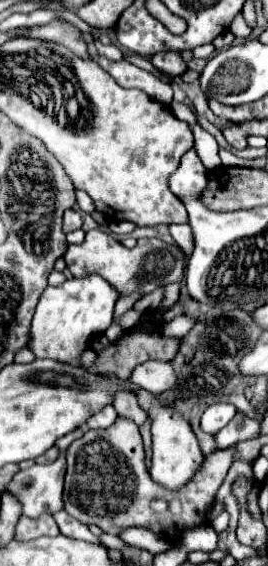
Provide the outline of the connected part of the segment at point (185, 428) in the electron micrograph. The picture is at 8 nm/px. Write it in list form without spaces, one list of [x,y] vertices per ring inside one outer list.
[[[129,383],[129,387],[137,393],[141,407],[147,411],[149,419],[153,421],[151,425],[151,435],[153,435],[153,465],[149,469],[151,477],[155,483],[159,483],[161,487],[169,489],[169,491],[179,491],[183,489],[193,477],[195,473],[201,469],[205,455],[201,451],[197,437],[193,431],[189,431],[189,423],[183,421],[183,417],[179,417],[177,413],[171,413],[171,409],[159,405],[157,397],[135,387],[133,383]]]

